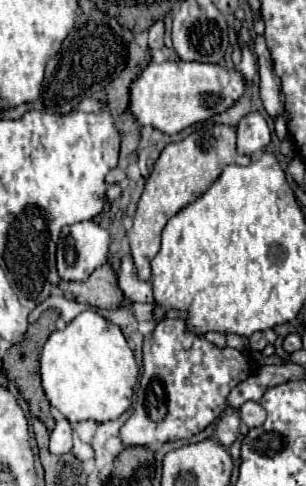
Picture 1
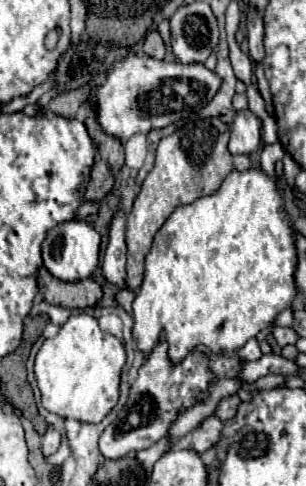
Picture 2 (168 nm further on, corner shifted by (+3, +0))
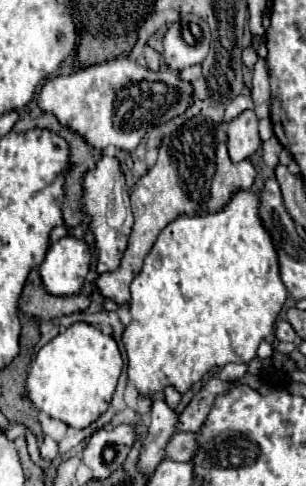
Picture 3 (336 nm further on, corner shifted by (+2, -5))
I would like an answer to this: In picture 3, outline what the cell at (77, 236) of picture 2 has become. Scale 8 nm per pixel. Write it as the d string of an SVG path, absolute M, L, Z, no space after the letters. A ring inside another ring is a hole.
M72 235L58 239L46 251L40 265L44 289L52 295L76 295L90 271L90 247L84 239Z

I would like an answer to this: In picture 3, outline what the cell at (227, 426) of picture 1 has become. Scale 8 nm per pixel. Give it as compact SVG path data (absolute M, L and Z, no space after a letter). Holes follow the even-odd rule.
M192 431L172 435L172 439L166 445L166 457L170 457L172 461L192 461L196 453L196 439L198 433Z

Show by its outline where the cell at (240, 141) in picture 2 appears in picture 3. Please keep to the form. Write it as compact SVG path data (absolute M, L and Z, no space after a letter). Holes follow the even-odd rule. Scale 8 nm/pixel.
M244 111L228 123L228 153L234 163L254 155L260 145L258 117L254 111Z

